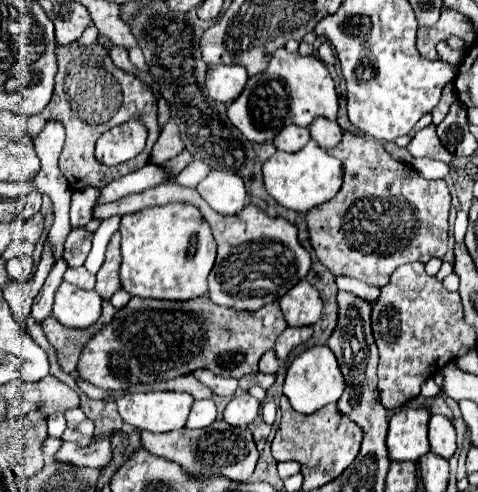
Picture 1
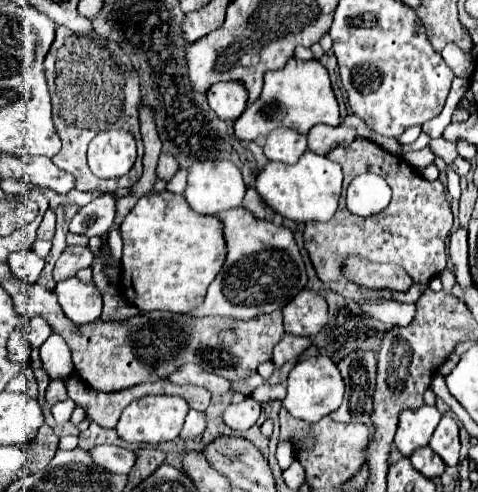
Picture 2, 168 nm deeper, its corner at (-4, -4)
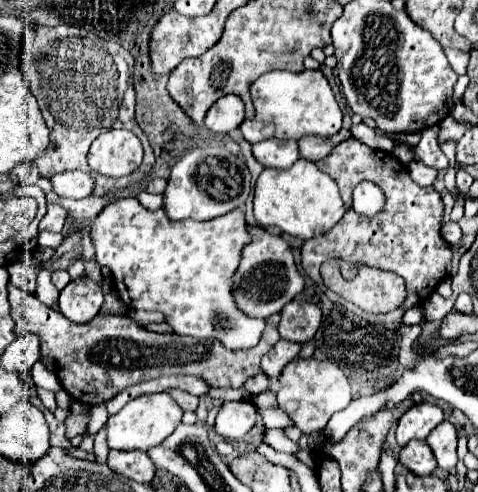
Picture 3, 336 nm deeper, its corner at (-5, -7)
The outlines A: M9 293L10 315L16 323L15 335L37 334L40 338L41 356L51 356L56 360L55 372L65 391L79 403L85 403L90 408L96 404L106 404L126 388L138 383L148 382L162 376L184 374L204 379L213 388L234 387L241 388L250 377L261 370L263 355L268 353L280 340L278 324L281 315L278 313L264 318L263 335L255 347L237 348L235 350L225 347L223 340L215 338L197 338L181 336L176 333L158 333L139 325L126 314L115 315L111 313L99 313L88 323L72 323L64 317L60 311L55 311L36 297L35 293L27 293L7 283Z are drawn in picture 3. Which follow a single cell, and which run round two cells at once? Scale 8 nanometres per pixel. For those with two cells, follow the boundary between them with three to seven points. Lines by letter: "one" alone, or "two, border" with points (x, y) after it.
A: one

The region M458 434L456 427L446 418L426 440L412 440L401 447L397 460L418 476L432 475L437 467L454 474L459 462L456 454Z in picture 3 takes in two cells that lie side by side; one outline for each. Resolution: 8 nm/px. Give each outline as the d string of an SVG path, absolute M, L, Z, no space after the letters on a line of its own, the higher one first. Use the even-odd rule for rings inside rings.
M446 418L444 422L430 432L425 440L430 446L433 458L437 461L437 467L446 469L450 474L457 471L456 465L459 462L456 454L458 434L456 427Z
M412 440L401 448L397 460L415 475L432 475L437 469L437 461L425 440Z

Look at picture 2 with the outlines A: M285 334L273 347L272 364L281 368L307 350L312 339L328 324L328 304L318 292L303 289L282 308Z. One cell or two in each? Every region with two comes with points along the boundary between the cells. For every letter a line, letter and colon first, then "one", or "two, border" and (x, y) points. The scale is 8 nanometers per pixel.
A: two, border (285, 333), (303, 335), (311, 339)

